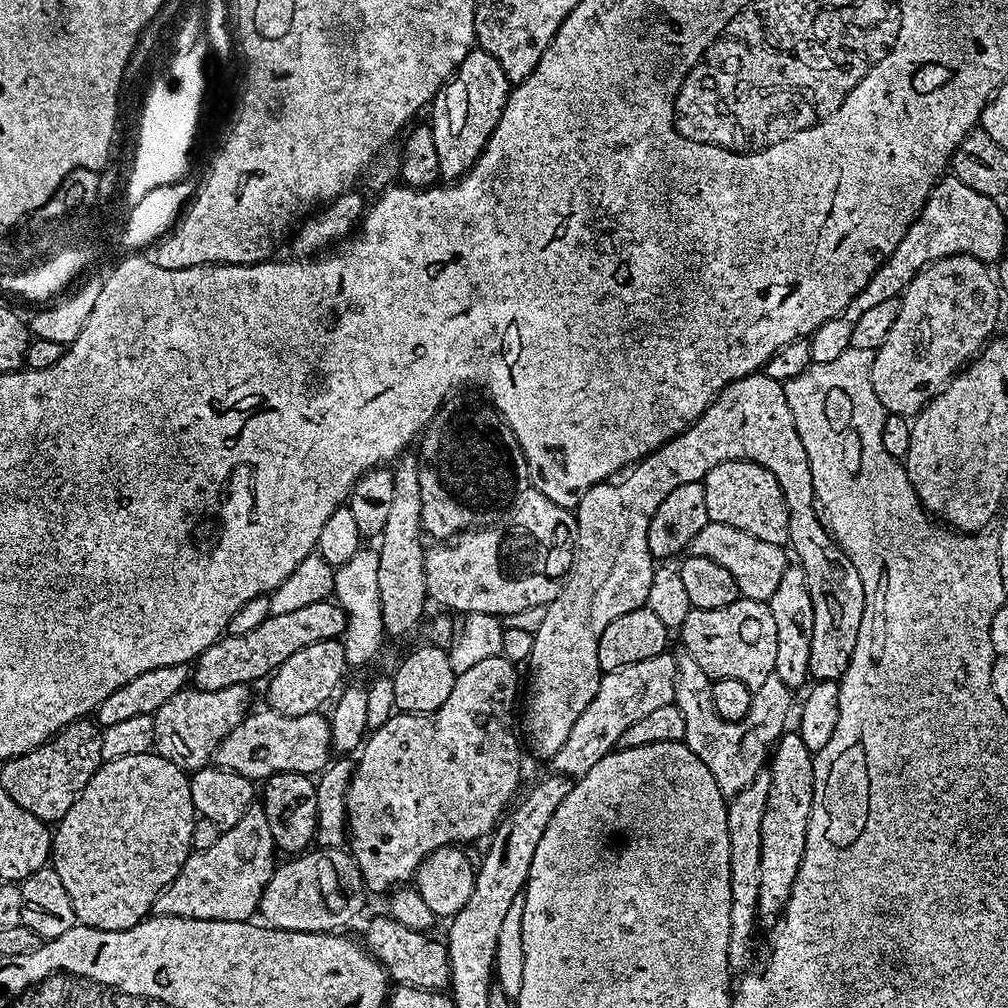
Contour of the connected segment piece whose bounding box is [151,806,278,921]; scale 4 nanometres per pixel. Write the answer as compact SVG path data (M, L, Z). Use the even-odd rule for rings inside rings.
M253 806L248 809L247 812L242 814L242 818L238 818L238 822L234 822L234 826L223 829L220 833L220 837L214 842L214 846L206 846L206 850L201 852L193 851L189 855L187 862L180 867L180 872L173 880L163 888L158 894L158 898L154 898L151 911L157 916L177 916L178 918L194 918L195 920L246 920L251 921L253 917L257 915L258 905L260 903L260 895L264 892L264 886L266 882L272 877L274 869L277 867L278 860L275 860L272 855L277 855L278 849L274 841L272 841L272 835L270 834L270 828L266 826L266 820L259 807Z

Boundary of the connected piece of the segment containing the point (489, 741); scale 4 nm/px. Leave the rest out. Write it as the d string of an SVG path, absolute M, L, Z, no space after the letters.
M501 654L483 658L453 679L452 689L446 694L446 702L442 702L442 706L438 706L438 710L423 714L393 714L381 728L367 733L366 739L355 757L355 759L357 758L356 764L354 760L354 767L350 772L343 802L346 813L346 848L348 846L352 851L352 860L356 863L356 868L360 871L360 876L370 891L384 894L403 885L413 877L417 865L424 860L424 857L430 855L434 850L449 846L468 846L471 840L481 839L480 841L483 841L496 827L502 811L513 799L512 794L520 782L520 748L522 752L522 744L518 736L518 741L516 741L516 736L512 733L512 703L516 700L516 670L518 670L517 665L504 659Z

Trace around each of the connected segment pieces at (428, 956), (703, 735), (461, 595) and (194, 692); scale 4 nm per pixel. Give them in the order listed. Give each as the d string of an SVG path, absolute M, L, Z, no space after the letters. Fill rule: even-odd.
M381 914L368 928L366 948L380 962L393 985L406 988L444 990L449 987L448 950L443 943L431 940L431 935L414 932L398 921Z
M677 679L674 684L674 705L684 719L683 743L701 760L716 783L721 797L731 798L743 788L757 783L760 767L765 767L774 741L783 735L790 702L777 683L755 689L747 712L739 720L723 720L717 712L706 707L706 696L700 693L696 680ZM773 739L773 740L772 740ZM769 747L769 748L768 748ZM765 759L765 760L764 760Z
M529 495L513 508L505 507L502 515L491 526L461 532L451 546L436 546L440 548L428 548L423 553L425 590L431 603L441 604L444 607L441 609L453 613L501 618L517 614L518 611L543 609L558 595L561 583L568 574L568 567L572 565L570 524L564 521L565 509L552 504L542 495Z
M247 684L232 685L217 692L188 686L183 692L174 694L174 698L162 702L151 715L155 751L181 770L205 767L213 759L220 739L249 715L248 691Z

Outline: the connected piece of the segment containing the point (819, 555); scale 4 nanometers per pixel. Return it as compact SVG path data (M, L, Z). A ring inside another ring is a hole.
M793 511L790 516L790 545L796 551L800 559L799 571L808 588L808 600L810 603L810 635L808 636L808 676L813 681L821 680L839 681L844 673L844 667L848 664L848 654L852 650L852 642L856 638L856 626L860 619L860 608L858 607L858 596L848 589L848 580L840 569L842 565L842 553L836 546L836 541L826 531L825 525L819 519L808 520L804 512ZM824 660L830 661L828 668L824 668Z

